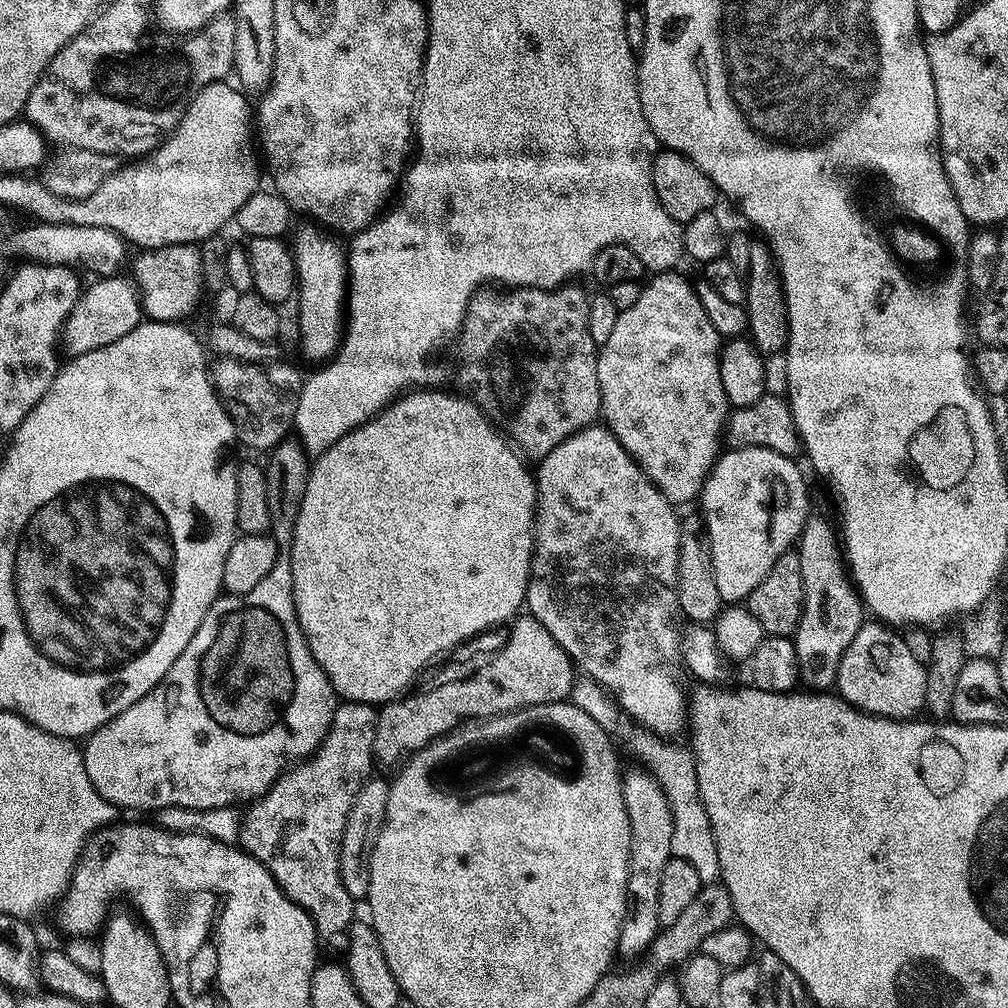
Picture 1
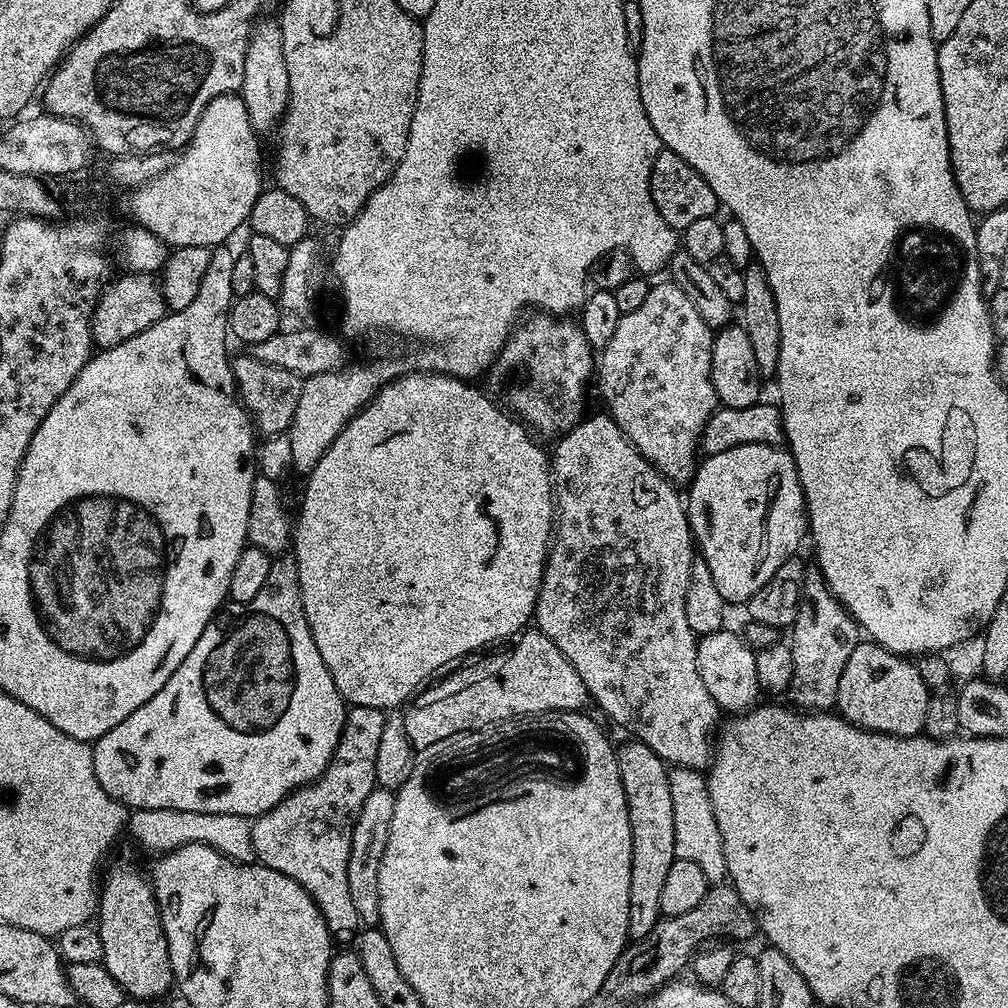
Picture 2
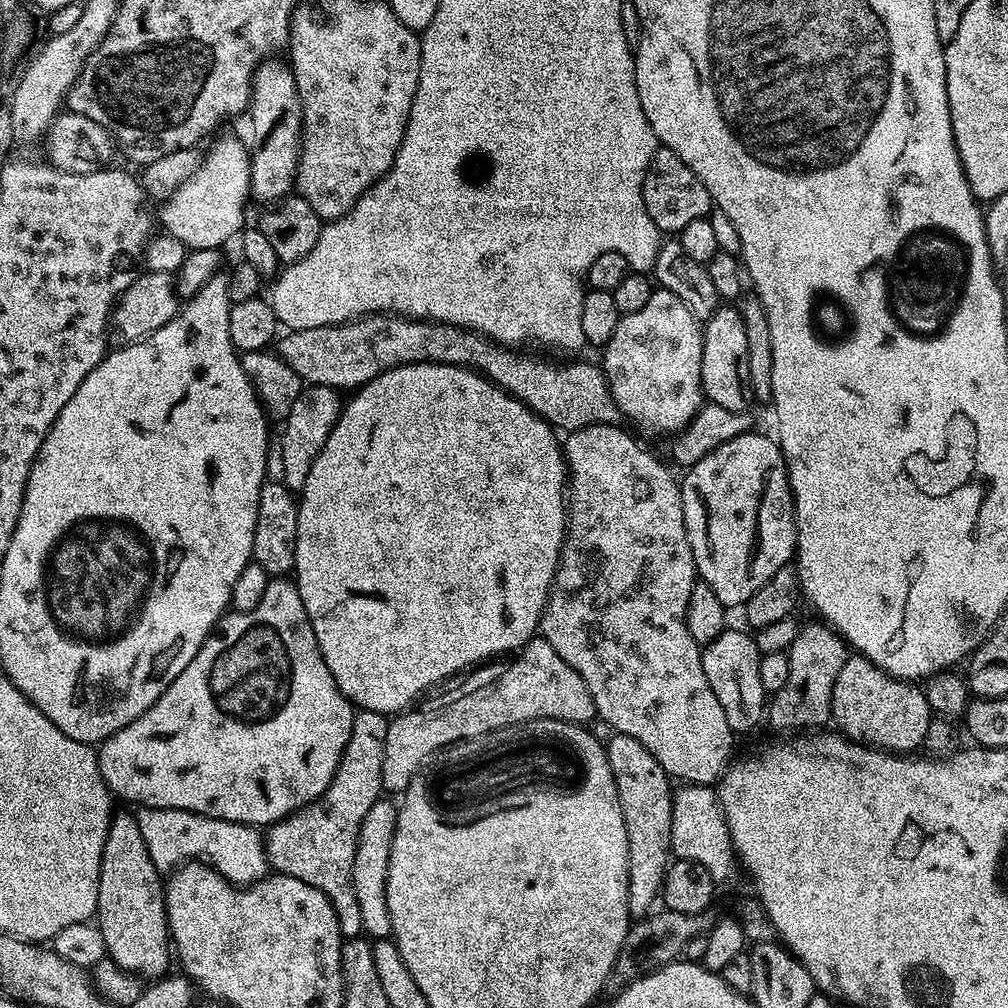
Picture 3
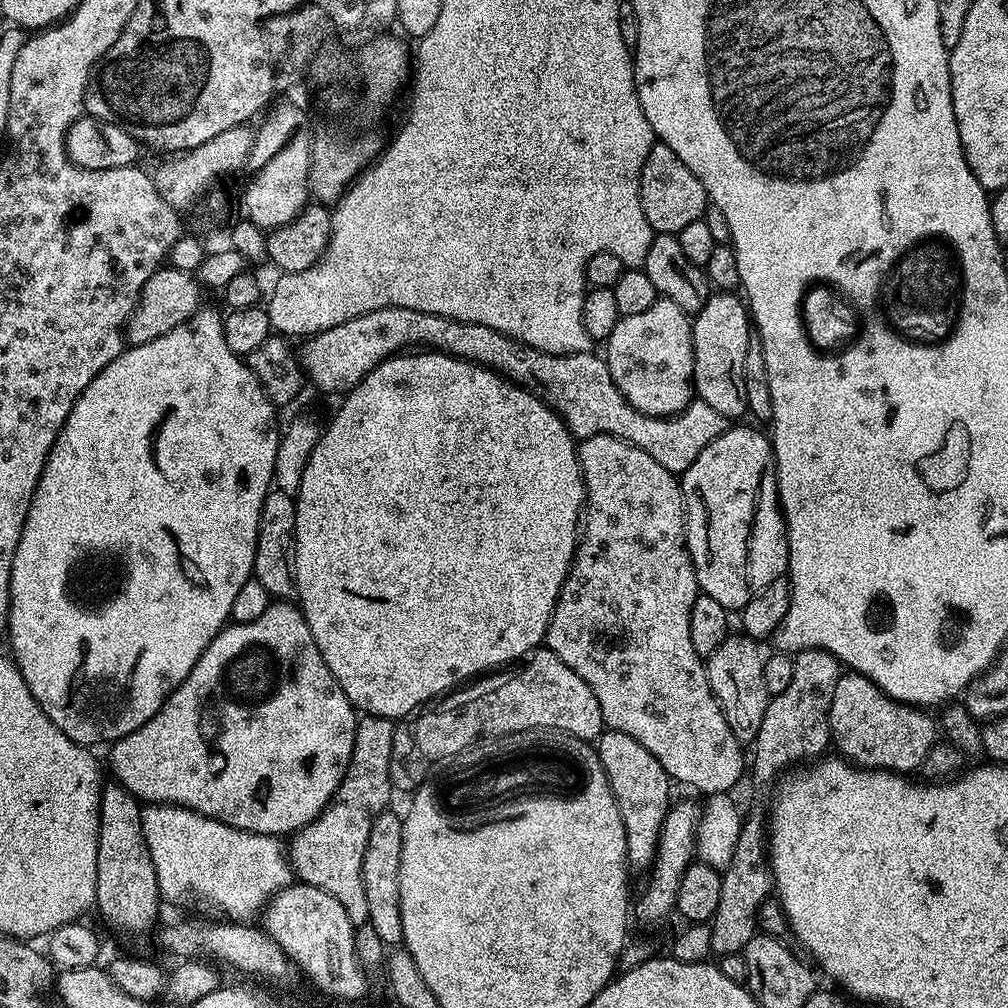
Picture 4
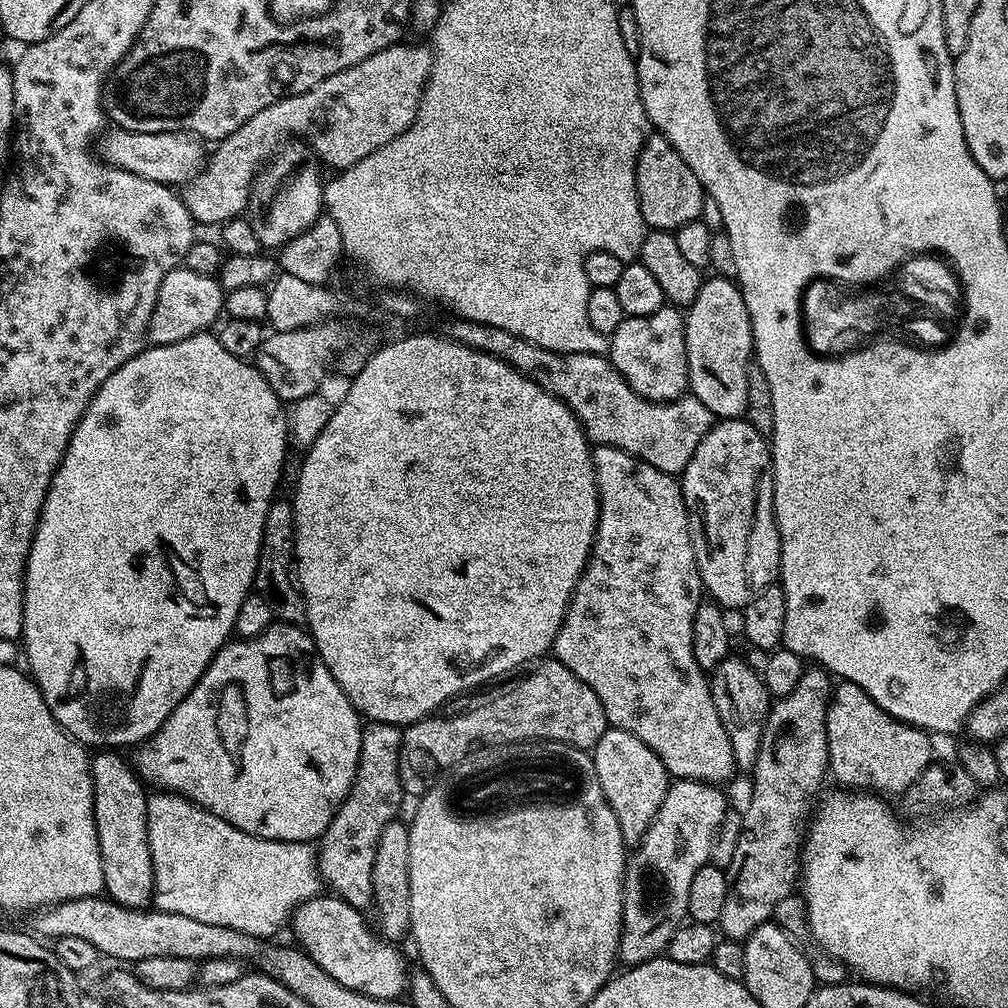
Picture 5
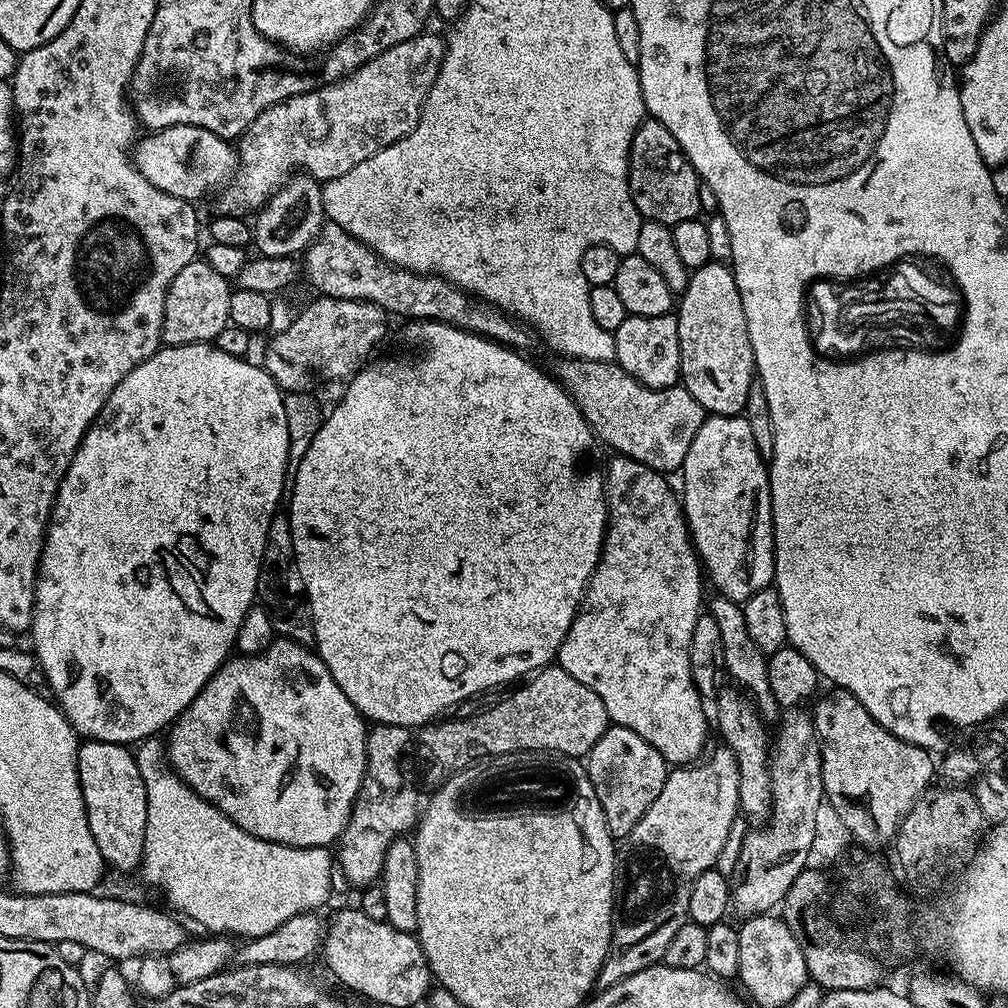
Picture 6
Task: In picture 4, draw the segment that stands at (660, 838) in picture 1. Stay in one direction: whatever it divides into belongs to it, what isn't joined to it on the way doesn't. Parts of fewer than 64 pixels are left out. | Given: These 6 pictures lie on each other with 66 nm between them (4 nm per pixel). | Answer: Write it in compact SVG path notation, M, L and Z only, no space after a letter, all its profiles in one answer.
M605 730L600 733L594 747L606 770L606 778L610 782L612 793L618 802L618 810L622 814L626 830L628 863L633 869L647 870L651 868L652 859L656 856L660 831L670 801L673 799L673 781L666 774L666 770L662 770L662 762L658 762L658 758L654 758L654 754L650 754L650 750L642 746L642 742L634 742L630 734Z

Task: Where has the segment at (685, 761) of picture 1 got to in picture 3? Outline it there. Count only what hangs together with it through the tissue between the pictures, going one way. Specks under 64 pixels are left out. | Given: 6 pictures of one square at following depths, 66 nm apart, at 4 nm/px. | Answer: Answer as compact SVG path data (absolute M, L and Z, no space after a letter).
M684 784L675 789L672 797L672 855L678 860L698 862L717 882L732 876L732 867L737 867L738 857L716 788L707 784Z

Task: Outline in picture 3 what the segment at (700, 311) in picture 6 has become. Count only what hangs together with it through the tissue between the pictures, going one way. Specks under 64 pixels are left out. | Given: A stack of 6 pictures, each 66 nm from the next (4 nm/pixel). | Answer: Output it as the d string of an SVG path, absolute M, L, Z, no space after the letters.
M721 306L703 325L704 345L702 346L702 386L707 403L723 406L725 410L747 412L754 404L750 386L750 358L746 356L746 326L742 326L739 307Z

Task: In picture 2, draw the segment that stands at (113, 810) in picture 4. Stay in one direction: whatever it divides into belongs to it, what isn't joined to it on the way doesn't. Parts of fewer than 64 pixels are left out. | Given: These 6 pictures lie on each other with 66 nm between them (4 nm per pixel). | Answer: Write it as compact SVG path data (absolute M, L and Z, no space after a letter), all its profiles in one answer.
M128 856L118 857L108 877L105 880L103 877L98 892L98 927L102 938L103 966L114 974L125 997L155 1002L159 996L173 991L170 954L156 893L152 891L151 879L145 873L143 876Z

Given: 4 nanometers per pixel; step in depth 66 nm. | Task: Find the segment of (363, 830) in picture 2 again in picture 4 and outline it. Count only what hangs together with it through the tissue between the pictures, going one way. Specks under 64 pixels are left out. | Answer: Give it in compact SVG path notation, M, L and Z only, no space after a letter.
M385 810L374 818L374 826L370 826L370 842L366 842L366 858L362 858L362 886L366 888L366 910L368 911L368 923L378 933L378 938L386 946L396 946L404 939L402 934L402 910L398 898L398 870L402 862L402 826L403 819L395 816L392 810Z

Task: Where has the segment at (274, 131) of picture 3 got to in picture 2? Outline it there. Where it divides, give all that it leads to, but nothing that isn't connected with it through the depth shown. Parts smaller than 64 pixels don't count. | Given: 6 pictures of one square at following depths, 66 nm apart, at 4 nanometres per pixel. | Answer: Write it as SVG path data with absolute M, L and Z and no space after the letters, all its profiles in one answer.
M275 19L255 21L252 36L248 39L246 64L242 66L242 86L239 96L244 100L246 114L250 114L252 128L257 134L264 134L277 127L288 109L288 79L286 58L282 58L282 34Z

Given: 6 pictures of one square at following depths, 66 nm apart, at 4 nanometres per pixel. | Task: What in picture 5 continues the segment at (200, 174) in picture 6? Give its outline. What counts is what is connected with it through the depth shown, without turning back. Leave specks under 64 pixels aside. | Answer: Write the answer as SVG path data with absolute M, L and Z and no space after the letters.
M112 126L99 137L98 155L104 163L130 174L138 174L138 178L169 186L183 186L204 168L206 144L190 132L135 132Z

